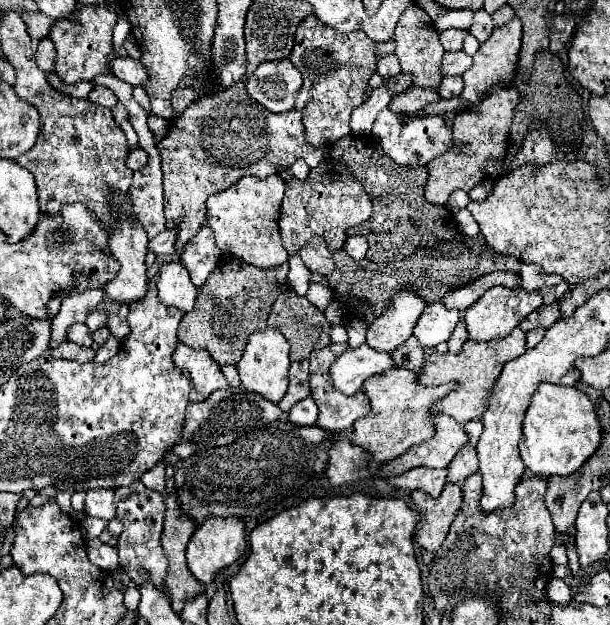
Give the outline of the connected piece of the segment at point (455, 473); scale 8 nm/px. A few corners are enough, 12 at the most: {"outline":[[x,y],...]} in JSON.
{"outline":[[475,446],[457,452],[449,464],[447,480],[461,486],[479,470]]}

